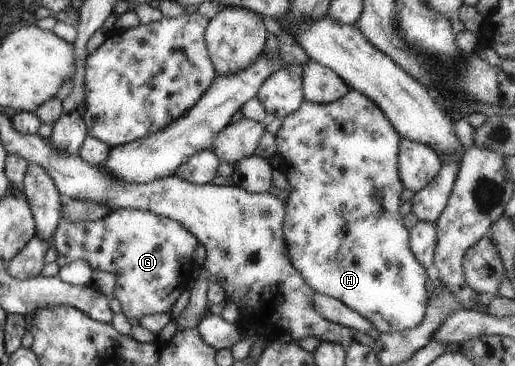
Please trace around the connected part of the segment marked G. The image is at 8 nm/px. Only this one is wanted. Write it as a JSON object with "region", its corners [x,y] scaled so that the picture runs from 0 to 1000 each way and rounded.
{"region":[[[249,568],[219,574],[206,590],[181,604],[140,607],[118,596],[113,601],[113,617],[105,623],[105,634],[101,634],[101,650],[93,656],[93,669],[101,672],[101,678],[109,683],[107,710],[113,727],[120,727],[122,721],[132,721],[142,710],[155,708],[167,710],[167,716],[175,721],[175,732],[179,738],[200,738],[202,743],[221,749],[223,776],[217,803],[233,828],[237,858],[247,869],[247,874],[256,874],[256,869],[260,869],[260,874],[270,874],[272,863],[280,861],[330,855],[334,836],[338,836],[338,825],[342,825],[342,817],[350,809],[353,795],[369,784],[371,760],[379,751],[381,719],[373,708],[373,694],[377,691],[377,683],[381,683],[384,667],[386,664],[384,656],[381,656],[381,648],[375,639],[369,639],[369,634],[365,634],[346,604],[322,596],[318,590],[307,590],[295,579],[287,579],[287,574]]]}

